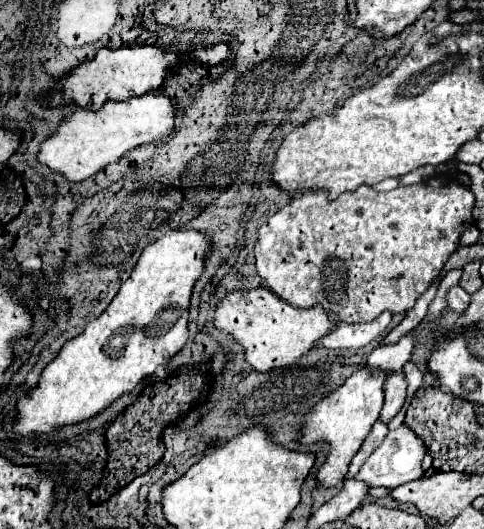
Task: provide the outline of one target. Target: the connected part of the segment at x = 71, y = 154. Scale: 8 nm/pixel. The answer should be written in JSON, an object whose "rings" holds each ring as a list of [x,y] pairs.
{"rings":[[[146,93],[128,101],[110,101],[98,111],[76,107],[70,119],[60,123],[56,131],[42,141],[38,161],[54,173],[62,173],[72,183],[84,181],[108,163],[118,161],[126,151],[142,143],[166,139],[174,129],[174,115],[176,109],[172,107],[172,99],[160,93]]]}

